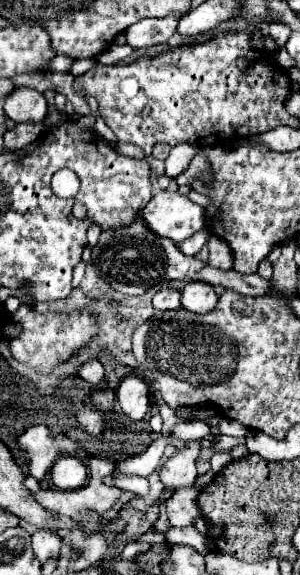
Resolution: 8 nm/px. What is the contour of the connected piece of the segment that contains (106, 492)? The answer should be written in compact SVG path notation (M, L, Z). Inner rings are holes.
M92 457L88 485L76 491L42 489L40 493L36 493L36 499L42 507L48 507L50 511L56 511L58 515L66 515L66 517L86 517L90 513L104 515L124 495L124 489L104 485L102 479L112 471L114 471L112 459Z

